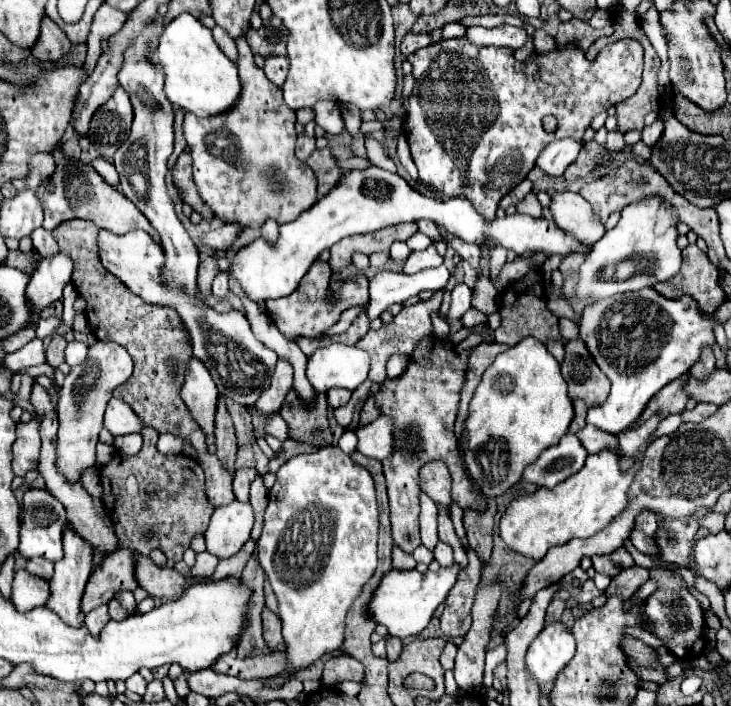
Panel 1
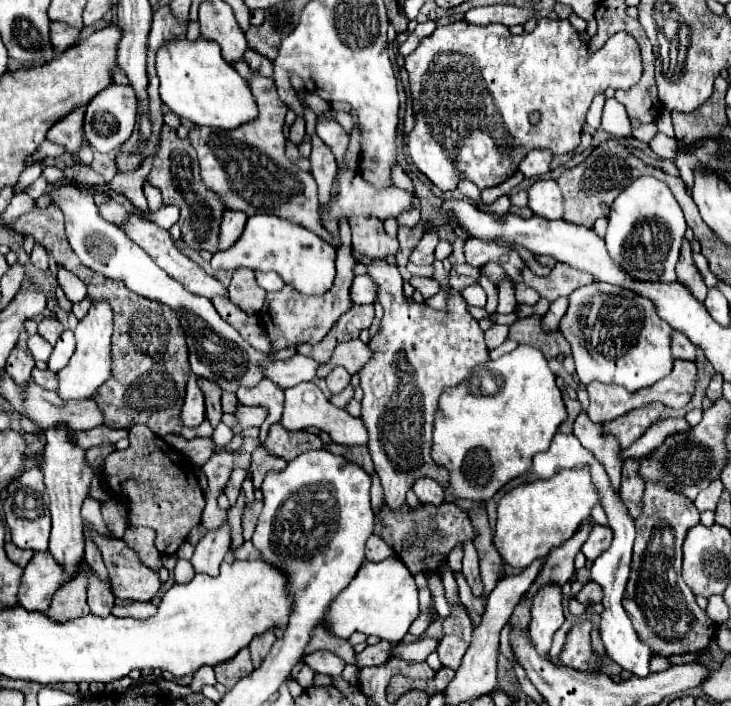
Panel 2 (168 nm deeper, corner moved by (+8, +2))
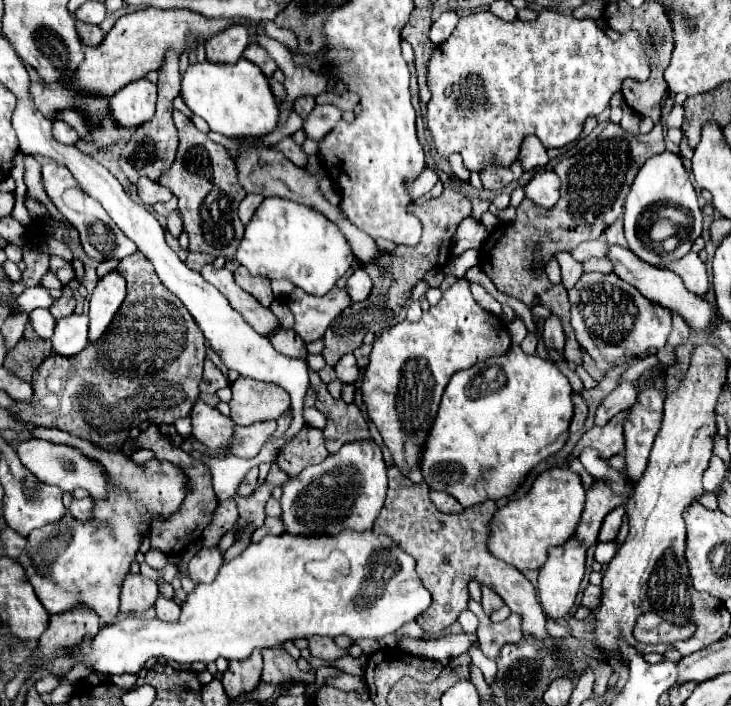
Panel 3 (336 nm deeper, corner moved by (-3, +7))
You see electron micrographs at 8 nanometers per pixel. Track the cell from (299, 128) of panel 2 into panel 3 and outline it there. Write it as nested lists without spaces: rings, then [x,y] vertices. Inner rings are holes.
[[[303,96],[303,98],[295,100],[293,110],[295,110],[303,120],[307,120],[307,116],[309,116],[311,110],[313,110],[313,106],[315,106],[315,98],[313,98],[313,96]]]

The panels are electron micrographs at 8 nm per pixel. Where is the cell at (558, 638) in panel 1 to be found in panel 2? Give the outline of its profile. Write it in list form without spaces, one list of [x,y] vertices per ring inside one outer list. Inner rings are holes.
[[[546,585],[532,599],[532,623],[530,637],[540,655],[546,655],[552,645],[554,633],[564,623],[562,613],[562,589],[560,585]]]

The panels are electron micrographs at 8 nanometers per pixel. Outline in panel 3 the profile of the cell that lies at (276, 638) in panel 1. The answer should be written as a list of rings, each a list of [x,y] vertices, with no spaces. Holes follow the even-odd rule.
[[[283,646],[263,648],[263,680],[269,684],[283,684],[283,682],[315,682],[313,670],[301,671],[297,662],[289,656]]]

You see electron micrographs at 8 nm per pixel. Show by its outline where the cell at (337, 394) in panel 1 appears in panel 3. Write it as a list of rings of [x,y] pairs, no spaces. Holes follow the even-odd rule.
[[[345,354],[337,364],[335,364],[335,372],[337,372],[337,378],[345,384],[353,384],[357,378],[359,378],[359,366],[355,362],[355,356],[353,354]]]

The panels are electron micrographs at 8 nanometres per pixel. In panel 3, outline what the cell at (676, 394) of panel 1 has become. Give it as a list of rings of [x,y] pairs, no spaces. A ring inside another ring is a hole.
[[[615,416],[607,426],[593,426],[587,430],[577,444],[587,444],[599,450],[603,458],[611,458],[625,448],[623,438],[623,416]]]

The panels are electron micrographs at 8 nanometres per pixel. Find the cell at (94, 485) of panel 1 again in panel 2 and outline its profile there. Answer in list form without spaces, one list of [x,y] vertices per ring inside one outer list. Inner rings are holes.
[[[86,499],[84,505],[82,505],[82,519],[86,523],[90,523],[92,527],[98,529],[98,533],[104,533],[104,537],[110,537],[110,531],[106,527],[106,523],[102,521],[102,515],[100,515],[100,503],[94,501],[94,499]]]

